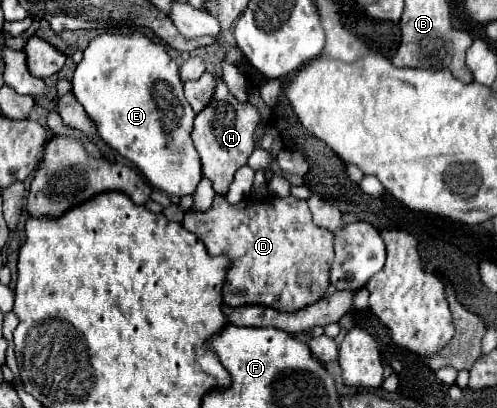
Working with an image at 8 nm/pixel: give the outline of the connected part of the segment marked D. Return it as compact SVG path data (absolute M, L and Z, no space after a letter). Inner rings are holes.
M216 195L212 207L206 213L186 211L182 225L198 235L198 239L206 245L206 251L216 257L222 255L230 261L230 269L222 287L222 299L230 307L240 305L264 305L276 311L294 313L314 305L322 299L330 287L330 263L334 259L334 235L326 229L320 229L312 223L312 215L308 203L296 197L246 197L236 205L230 205L224 195ZM306 275L308 281L300 283L300 277Z

